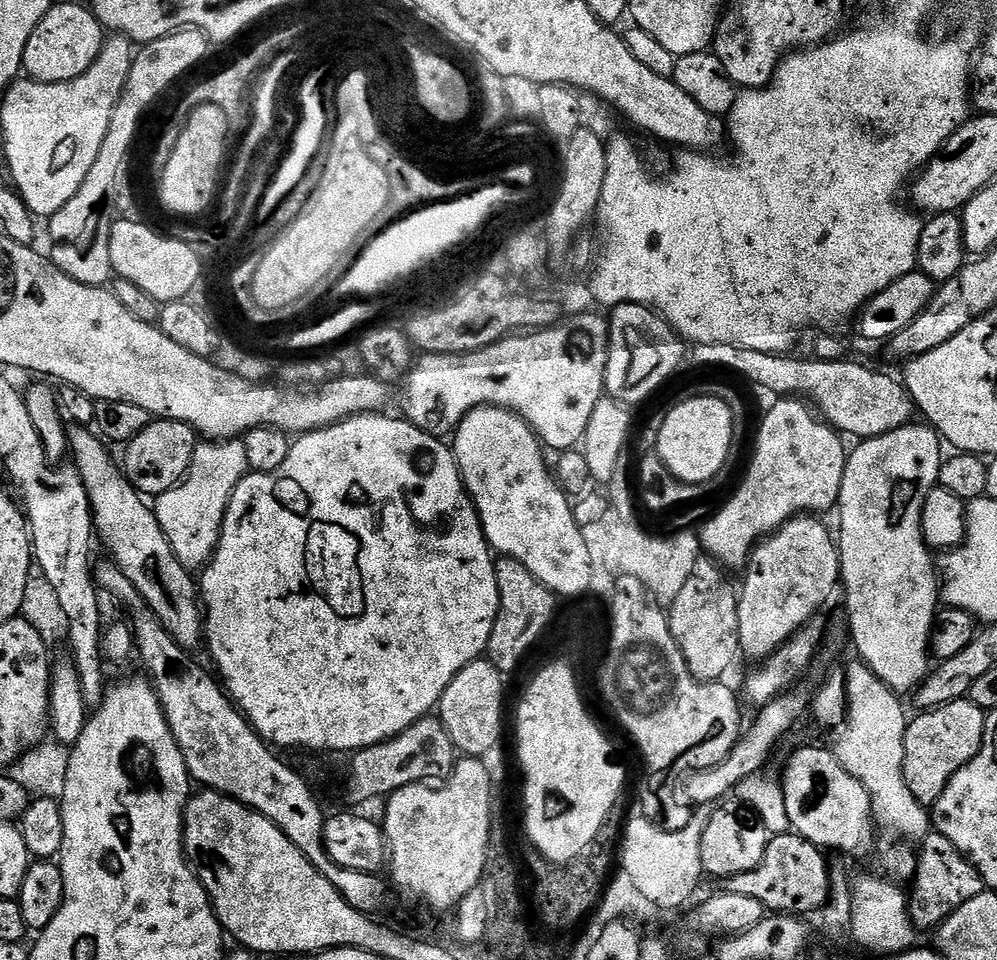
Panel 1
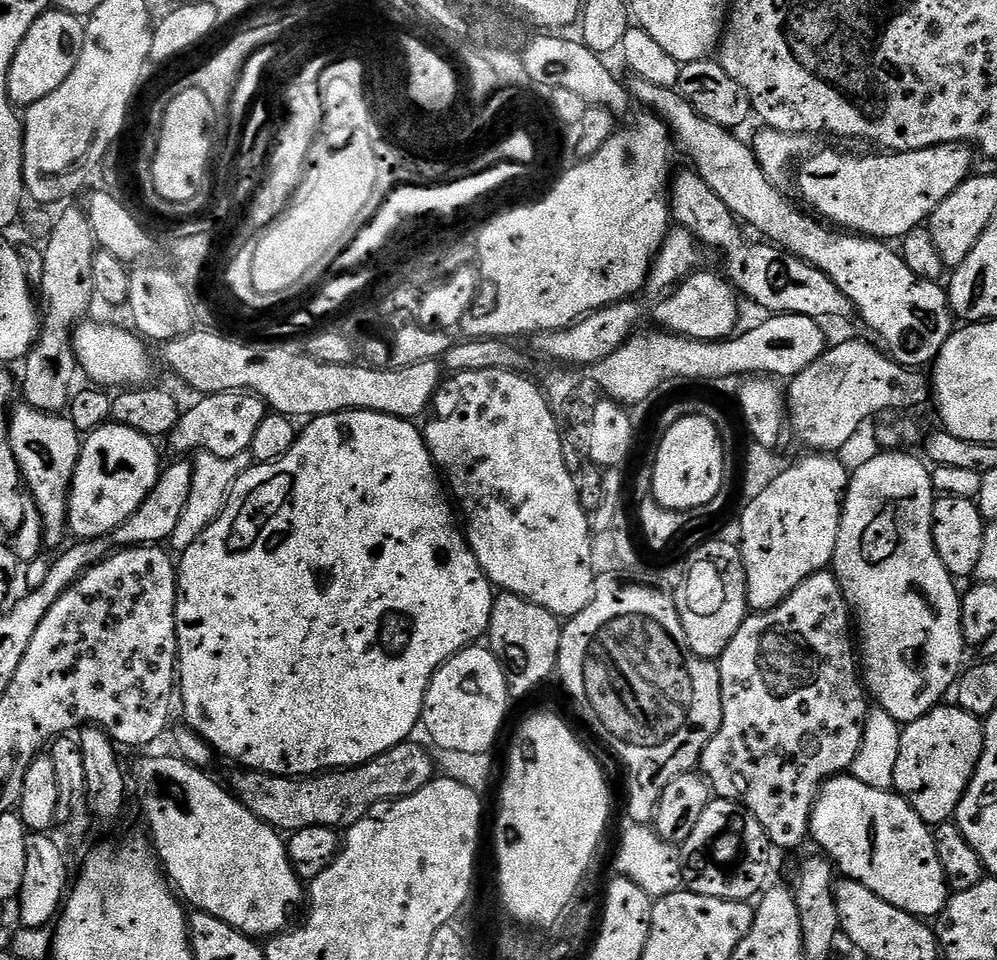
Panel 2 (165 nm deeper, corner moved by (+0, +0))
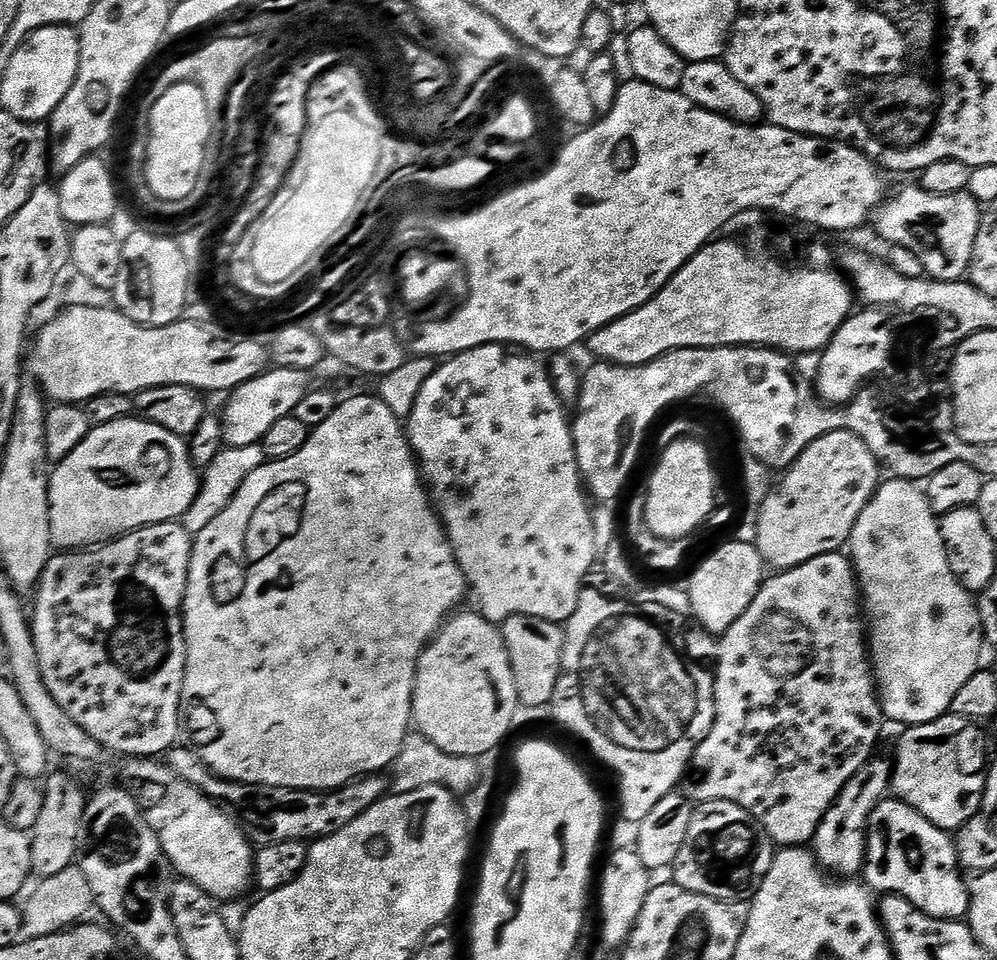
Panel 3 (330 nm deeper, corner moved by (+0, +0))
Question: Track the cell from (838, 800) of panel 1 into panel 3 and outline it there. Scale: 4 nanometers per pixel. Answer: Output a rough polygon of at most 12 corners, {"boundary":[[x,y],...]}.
{"boundary":[[885,798],[868,819],[863,883],[939,920],[969,889],[949,833]]}

